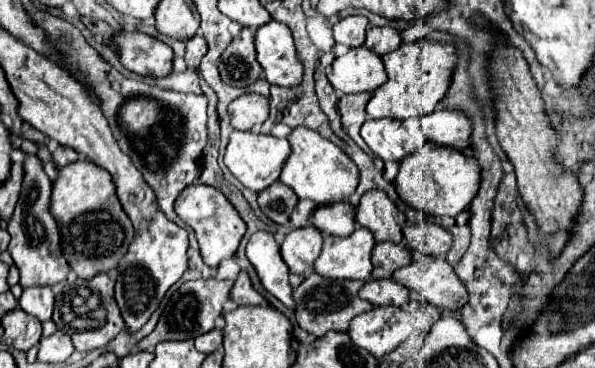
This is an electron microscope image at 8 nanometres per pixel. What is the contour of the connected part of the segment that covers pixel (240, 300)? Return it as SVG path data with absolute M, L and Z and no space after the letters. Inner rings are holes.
M246 272L238 274L238 280L234 282L234 288L230 292L230 298L236 304L264 304L266 300L252 288L252 282Z

